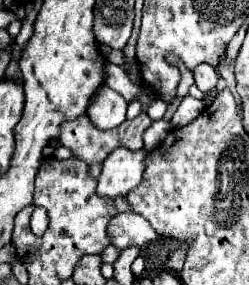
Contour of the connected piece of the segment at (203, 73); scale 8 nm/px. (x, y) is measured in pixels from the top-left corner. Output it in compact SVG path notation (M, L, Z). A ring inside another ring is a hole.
M200 64L196 70L194 70L194 80L196 80L196 86L206 94L210 92L212 88L216 88L216 82L218 82L218 74L212 66L208 64Z

